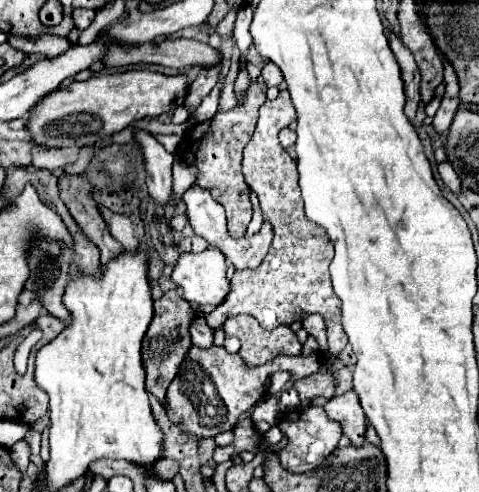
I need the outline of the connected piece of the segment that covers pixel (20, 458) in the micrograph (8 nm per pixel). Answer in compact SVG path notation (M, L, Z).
M19 440L17 444L11 446L11 458L13 458L15 466L17 466L21 472L25 472L27 466L29 466L29 446L27 446L23 440Z

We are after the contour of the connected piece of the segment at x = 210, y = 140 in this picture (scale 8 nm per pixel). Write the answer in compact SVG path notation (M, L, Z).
M253 82L247 90L247 100L243 106L235 106L229 112L217 112L211 120L195 124L193 130L183 138L181 146L177 148L177 152L183 154L183 158L187 158L187 162L191 162L193 166L199 168L199 178L197 178L197 186L201 188L209 188L211 196L223 204L225 214L227 214L227 230L233 238L241 238L251 222L251 200L249 200L249 186L243 180L241 174L241 160L243 160L243 148L247 146L257 118L259 118L259 108L265 104L265 90Z

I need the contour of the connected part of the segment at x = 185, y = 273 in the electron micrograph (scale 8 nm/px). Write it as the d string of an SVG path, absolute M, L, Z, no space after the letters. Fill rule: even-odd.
M213 246L201 254L181 254L171 280L179 286L181 296L195 306L219 306L231 290L225 256Z

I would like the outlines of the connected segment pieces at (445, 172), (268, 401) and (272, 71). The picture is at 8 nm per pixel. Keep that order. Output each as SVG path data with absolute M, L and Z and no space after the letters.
M448 161L438 164L438 172L445 185L458 195L462 189L461 180L451 164Z
M266 397L260 401L255 407L252 415L254 422L266 421L270 427L278 425L281 411L278 406L278 400Z
M267 62L267 64L265 64L265 68L263 68L263 72L261 72L261 78L263 78L263 82L267 84L267 88L269 88L269 86L281 86L281 82L283 82L283 76L281 76L279 68L277 68L273 62Z

